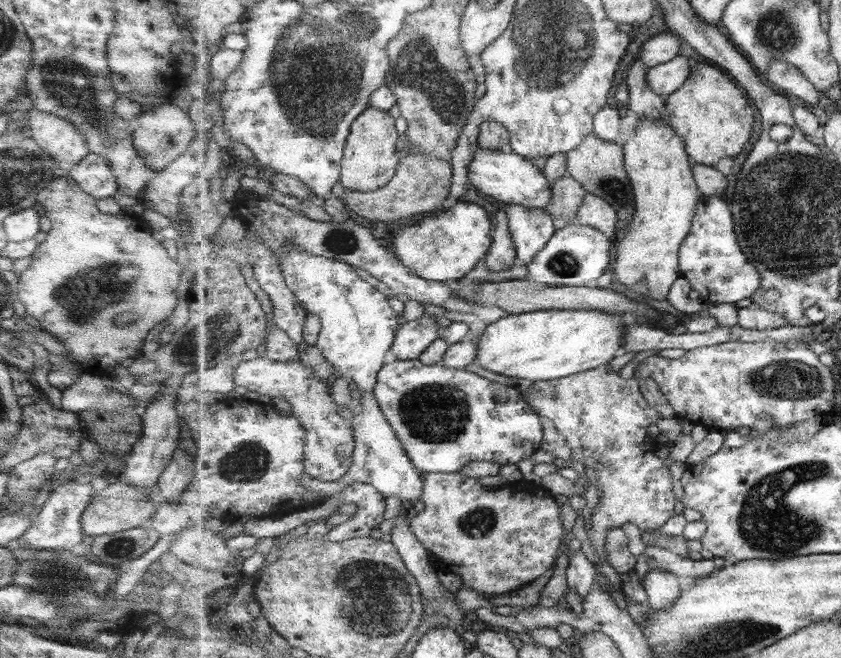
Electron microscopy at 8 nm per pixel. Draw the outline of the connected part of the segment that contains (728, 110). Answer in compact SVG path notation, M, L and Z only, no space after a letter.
M695 62L689 80L677 92L668 95L668 122L685 140L688 153L696 162L692 165L701 192L707 196L723 196L727 190L727 176L715 164L725 157L733 158L751 142L755 120L755 103L744 88L739 88L719 67Z

